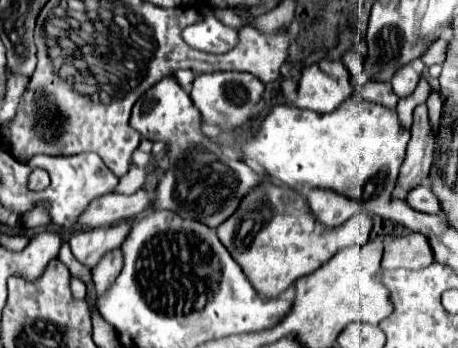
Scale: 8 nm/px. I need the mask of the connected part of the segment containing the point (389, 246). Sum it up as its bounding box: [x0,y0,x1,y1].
[383,233,433,269]

